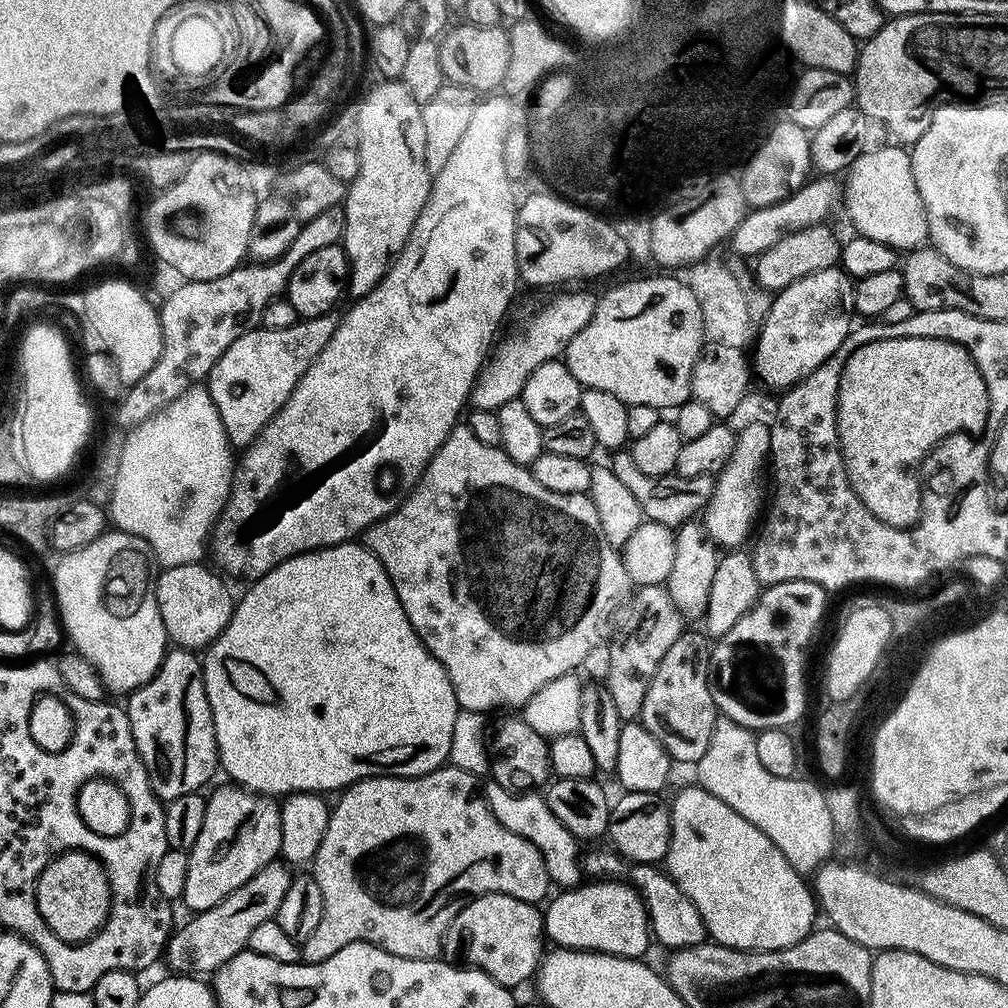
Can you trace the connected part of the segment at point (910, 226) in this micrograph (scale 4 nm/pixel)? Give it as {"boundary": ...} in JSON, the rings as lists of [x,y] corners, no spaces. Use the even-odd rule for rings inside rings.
{"boundary":[[[879,146],[873,147],[871,150],[864,153],[853,162],[848,176],[848,190],[846,186],[846,200],[848,196],[848,216],[852,219],[852,224],[856,227],[855,231],[861,236],[866,238],[874,238],[874,242],[886,242],[892,248],[897,250],[911,250],[913,248],[919,248],[929,239],[928,234],[928,212],[924,209],[924,199],[920,197],[920,191],[916,185],[916,175],[912,169],[912,157],[903,147],[895,146],[896,148],[879,148]]]}

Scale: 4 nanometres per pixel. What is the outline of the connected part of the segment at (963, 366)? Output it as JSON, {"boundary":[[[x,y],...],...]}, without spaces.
{"boundary":[[[906,338],[879,339],[878,342],[866,343],[851,354],[846,363],[843,364],[842,374],[839,376],[839,388],[836,395],[836,436],[837,449],[843,458],[844,469],[847,472],[847,480],[863,506],[872,516],[885,522],[888,526],[900,531],[907,531],[920,520],[923,512],[923,479],[922,472],[915,467],[921,466],[927,458],[935,451],[937,445],[952,436],[956,432],[971,432],[978,434],[984,428],[986,418],[989,416],[989,394],[985,379],[982,378],[981,371],[978,370],[971,354],[965,350],[961,344],[950,342],[946,339],[936,338]]]}

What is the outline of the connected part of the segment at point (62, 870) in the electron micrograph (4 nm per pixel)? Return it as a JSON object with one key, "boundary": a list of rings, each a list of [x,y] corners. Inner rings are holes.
{"boundary":[[[70,854],[54,862],[40,882],[40,910],[60,938],[70,938],[70,942],[77,940],[77,933],[60,923],[61,920],[102,920],[106,910],[106,882],[96,859],[93,856],[84,858],[84,854]]]}

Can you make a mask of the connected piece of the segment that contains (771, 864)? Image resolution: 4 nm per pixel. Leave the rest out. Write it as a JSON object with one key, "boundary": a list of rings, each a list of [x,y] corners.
{"boundary":[[[699,786],[691,787],[682,789],[673,800],[670,800],[668,814],[672,829],[670,830],[670,846],[666,857],[666,871],[682,890],[682,894],[686,894],[686,898],[690,898],[690,902],[694,902],[694,906],[704,923],[705,933],[711,939],[713,936],[717,940],[717,942],[715,941],[717,945],[725,944],[728,947],[725,949],[728,950],[747,950],[753,954],[765,954],[764,952],[776,952],[779,948],[795,949],[799,940],[805,940],[814,931],[815,924],[812,923],[816,920],[816,912],[818,916],[818,905],[809,881],[796,872],[794,866],[783,856],[782,850],[770,838],[766,838],[766,834],[762,834],[762,830],[758,830],[758,826],[746,822],[746,818],[742,818],[742,814],[730,810],[730,806],[726,806],[726,802],[714,798],[714,794],[710,794],[706,789]]]}

